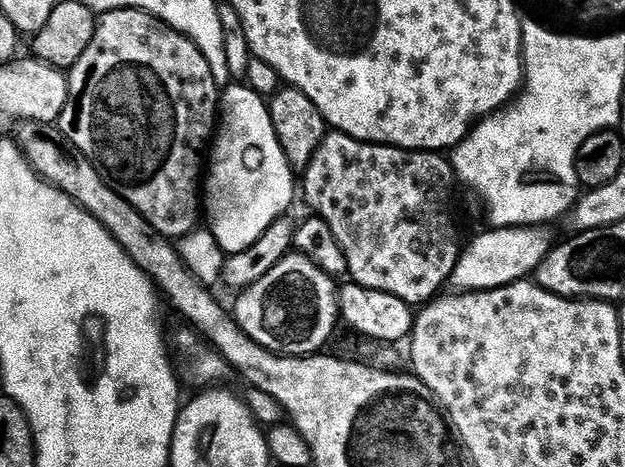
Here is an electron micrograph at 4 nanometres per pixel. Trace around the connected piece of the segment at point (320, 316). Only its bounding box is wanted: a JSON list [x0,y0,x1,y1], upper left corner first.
[235,250,339,356]

